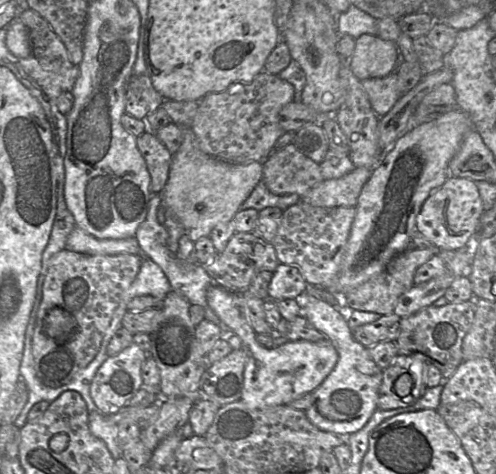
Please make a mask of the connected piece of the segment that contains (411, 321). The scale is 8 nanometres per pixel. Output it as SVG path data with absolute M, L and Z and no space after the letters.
M473 298L441 307L430 305L401 318L400 333L396 340L398 353L421 358L439 368L444 379L449 378L463 362L462 343L474 321L475 310Z

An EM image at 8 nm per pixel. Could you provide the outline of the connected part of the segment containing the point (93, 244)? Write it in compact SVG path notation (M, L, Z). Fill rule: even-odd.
M78 226L68 236L66 249L88 255L141 254L136 237L101 240Z

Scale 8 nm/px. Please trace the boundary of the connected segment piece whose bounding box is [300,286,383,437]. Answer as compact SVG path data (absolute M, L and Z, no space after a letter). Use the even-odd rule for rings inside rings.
M308 286L304 296L300 298L301 315L325 335L336 348L339 357L335 368L313 392L313 404L306 410L306 415L317 428L347 437L360 430L378 409L378 389L383 369L373 361L368 348L354 339L347 324L346 313L307 291Z

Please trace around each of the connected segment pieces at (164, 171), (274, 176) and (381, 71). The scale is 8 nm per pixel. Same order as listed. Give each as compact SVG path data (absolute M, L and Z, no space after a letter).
M144 131L137 136L136 143L150 175L151 192L159 194L168 181L173 155L157 138L156 132Z
M292 142L272 152L263 162L263 181L276 195L306 194L324 178L320 166Z
M363 34L355 39L355 49L348 65L360 81L383 78L397 69L398 55L399 49L395 42Z

